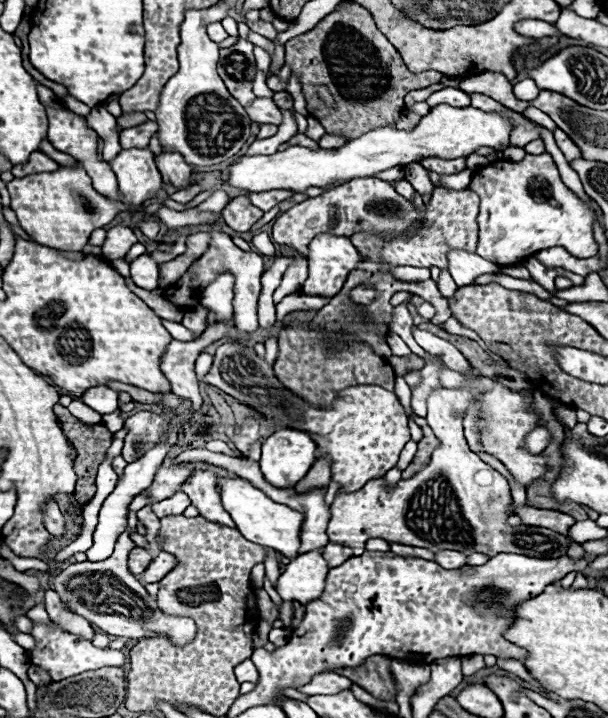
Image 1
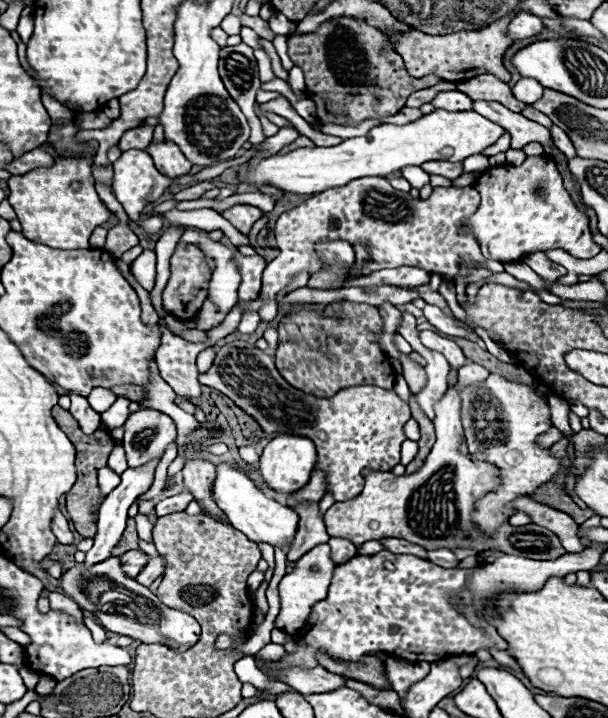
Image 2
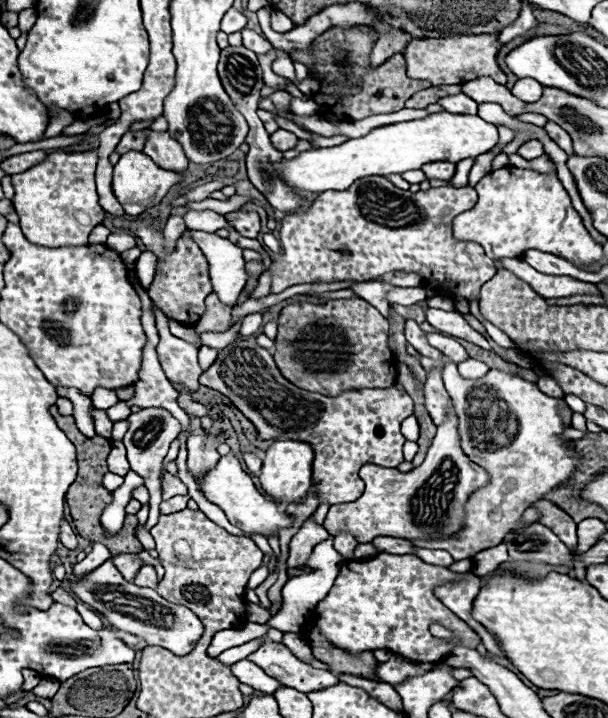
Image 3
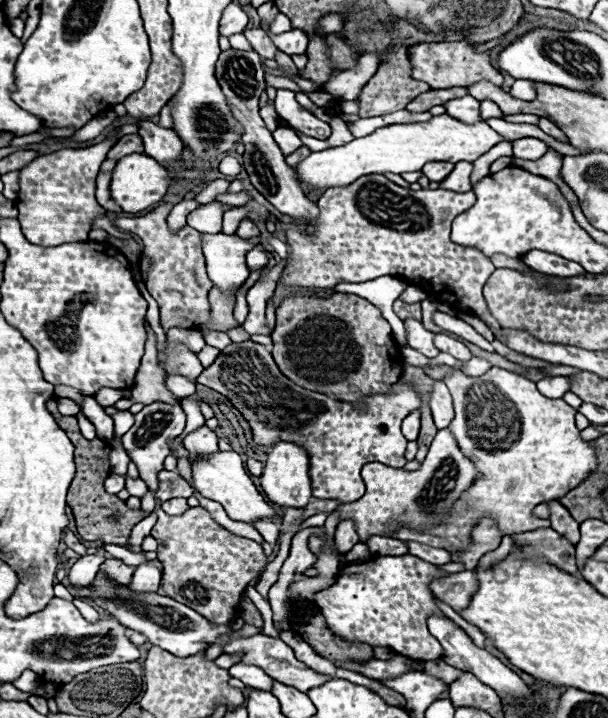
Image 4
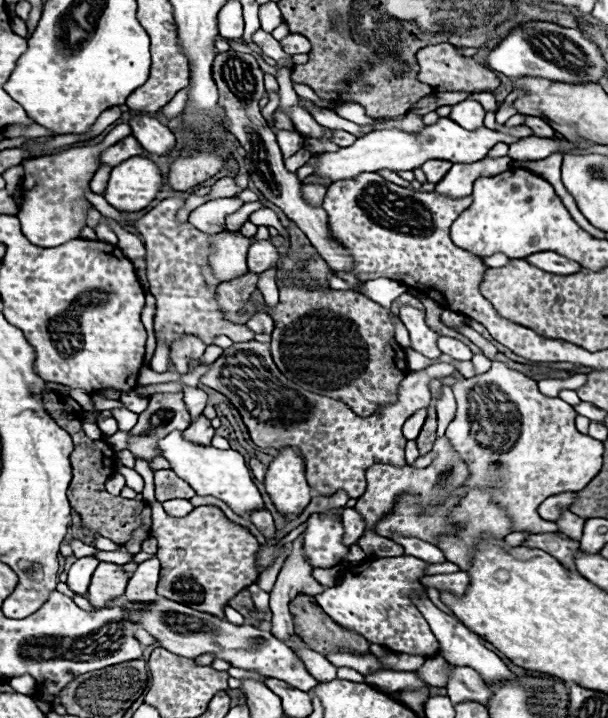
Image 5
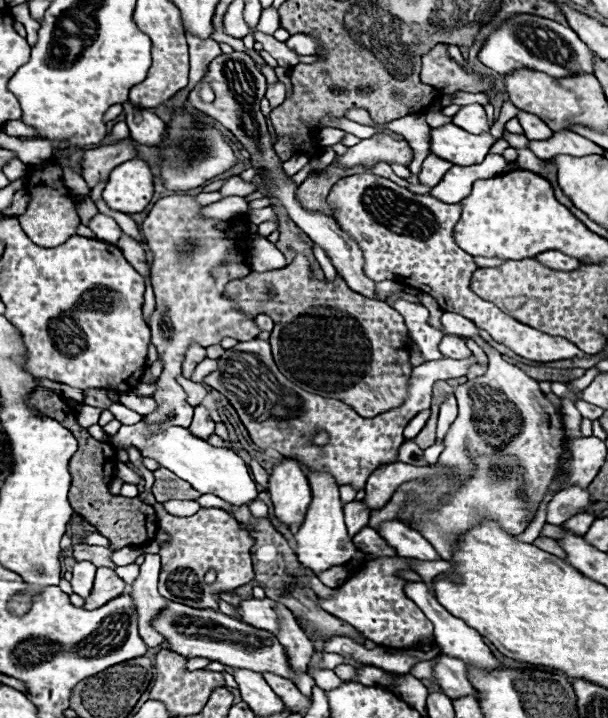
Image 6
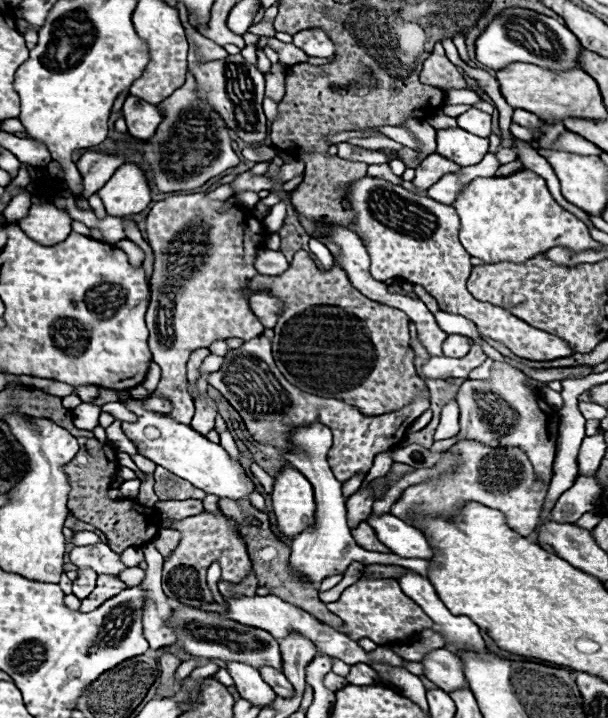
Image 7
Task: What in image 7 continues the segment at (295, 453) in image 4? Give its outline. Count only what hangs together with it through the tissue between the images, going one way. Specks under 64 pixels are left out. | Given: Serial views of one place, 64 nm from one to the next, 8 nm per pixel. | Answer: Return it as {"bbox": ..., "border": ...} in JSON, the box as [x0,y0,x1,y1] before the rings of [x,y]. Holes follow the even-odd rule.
{"bbox":[272,466,314,536],"border":[[[290,466],[282,468],[274,482],[272,502],[278,528],[284,536],[298,536],[314,524],[314,492],[298,470]]]}

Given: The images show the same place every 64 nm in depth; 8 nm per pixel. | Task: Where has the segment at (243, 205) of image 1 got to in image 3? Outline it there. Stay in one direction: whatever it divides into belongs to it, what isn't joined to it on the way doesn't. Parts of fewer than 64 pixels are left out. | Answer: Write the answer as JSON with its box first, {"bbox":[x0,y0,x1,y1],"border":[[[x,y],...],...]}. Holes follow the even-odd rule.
{"bbox":[226,210,260,238],"border":[[[236,210],[226,214],[226,218],[234,224],[236,232],[244,238],[258,238],[260,232],[260,218],[256,212],[244,212],[244,210]]]}

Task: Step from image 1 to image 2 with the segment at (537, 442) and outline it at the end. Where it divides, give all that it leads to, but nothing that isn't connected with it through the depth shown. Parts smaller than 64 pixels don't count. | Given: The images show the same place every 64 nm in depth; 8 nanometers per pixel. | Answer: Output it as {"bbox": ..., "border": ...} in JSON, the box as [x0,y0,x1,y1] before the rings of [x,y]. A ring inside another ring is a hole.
{"bbox":[538,427,564,448],"border":[[[554,427],[550,429],[546,434],[542,434],[538,437],[538,444],[540,444],[544,448],[551,447],[559,439],[564,437],[564,433]]]}

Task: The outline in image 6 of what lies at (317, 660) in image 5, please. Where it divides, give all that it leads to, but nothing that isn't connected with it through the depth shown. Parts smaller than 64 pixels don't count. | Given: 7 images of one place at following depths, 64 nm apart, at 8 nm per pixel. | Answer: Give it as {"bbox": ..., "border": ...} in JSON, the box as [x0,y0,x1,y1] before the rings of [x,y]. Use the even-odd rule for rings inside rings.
{"bbox":[314,670,342,690],"border":[[[320,670],[316,672],[314,678],[322,690],[332,690],[332,688],[338,688],[338,684],[342,684],[342,680],[332,670]]]}

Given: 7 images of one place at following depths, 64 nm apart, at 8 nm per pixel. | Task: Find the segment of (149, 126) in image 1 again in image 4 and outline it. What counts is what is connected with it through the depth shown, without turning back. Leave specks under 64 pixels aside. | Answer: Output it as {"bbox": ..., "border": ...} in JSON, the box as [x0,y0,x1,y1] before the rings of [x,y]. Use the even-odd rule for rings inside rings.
{"bbox":[106,134,144,160],"border":[[[128,134],[128,136],[120,138],[120,140],[110,148],[110,152],[108,152],[106,158],[110,158],[110,160],[120,160],[120,158],[124,158],[124,156],[128,156],[128,154],[140,154],[140,152],[144,152],[140,136],[138,136],[138,134]]]}

